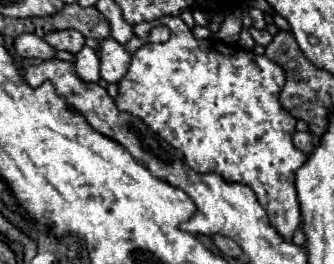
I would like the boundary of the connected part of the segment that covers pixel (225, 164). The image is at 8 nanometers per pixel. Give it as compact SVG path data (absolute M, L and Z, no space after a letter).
M166 16L154 22L140 22L134 26L136 36L146 36L150 28L164 24L170 28L168 42L142 44L134 54L128 72L118 82L116 106L142 118L160 138L180 150L188 166L196 172L218 172L228 182L240 182L254 190L258 202L268 214L270 224L284 240L292 240L300 228L300 206L296 196L296 170L308 160L292 144L296 132L296 118L290 116L280 104L282 84L286 74L278 64L266 56L258 56L242 46L228 46L216 38L198 40L180 16Z

